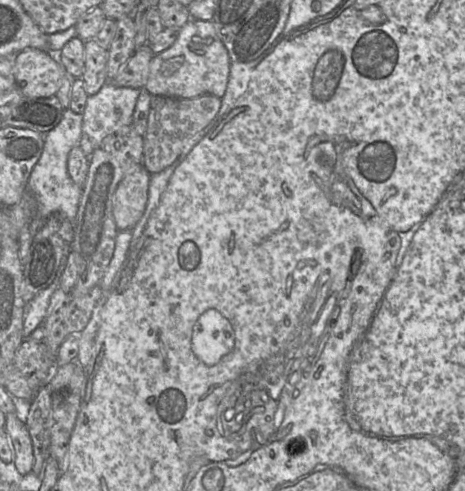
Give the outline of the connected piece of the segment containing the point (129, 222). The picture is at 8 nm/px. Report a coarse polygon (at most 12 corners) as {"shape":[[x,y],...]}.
{"shape":[[129,170],[113,196],[118,230],[132,230],[148,202],[151,174]]}

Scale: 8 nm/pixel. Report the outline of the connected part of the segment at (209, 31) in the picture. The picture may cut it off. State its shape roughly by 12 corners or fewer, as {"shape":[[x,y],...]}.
{"shape":[[189,19],[150,61],[153,97],[221,99],[231,62],[213,22]]}

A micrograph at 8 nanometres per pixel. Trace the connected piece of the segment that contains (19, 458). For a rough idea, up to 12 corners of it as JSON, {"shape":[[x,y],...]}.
{"shape":[[5,414],[13,462],[21,475],[32,473],[33,446],[26,424]]}

